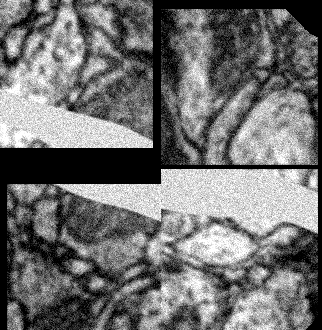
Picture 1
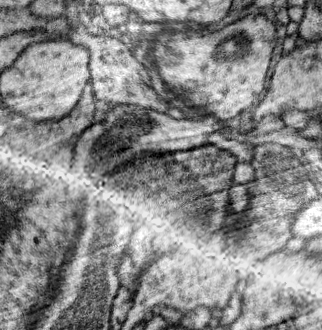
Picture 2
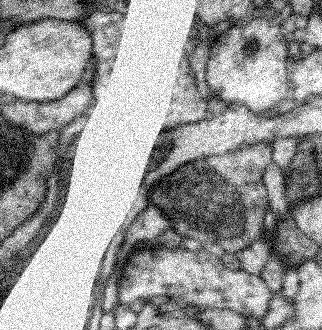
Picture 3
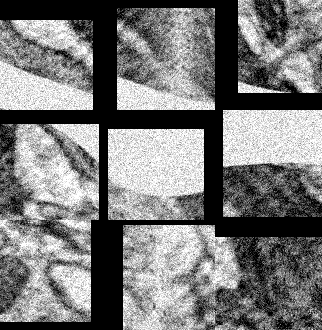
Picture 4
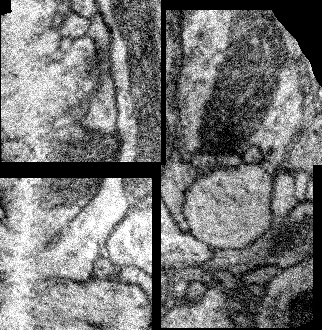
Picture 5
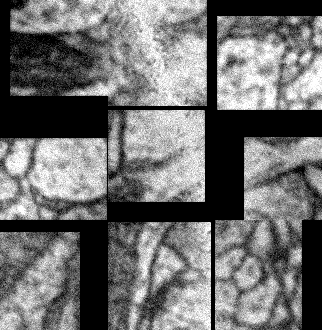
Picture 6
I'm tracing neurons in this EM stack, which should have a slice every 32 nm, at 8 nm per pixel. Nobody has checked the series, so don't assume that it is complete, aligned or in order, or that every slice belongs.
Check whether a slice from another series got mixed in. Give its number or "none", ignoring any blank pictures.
4

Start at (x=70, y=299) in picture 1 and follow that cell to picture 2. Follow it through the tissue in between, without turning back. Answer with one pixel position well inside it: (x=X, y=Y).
(x=285, y=182)

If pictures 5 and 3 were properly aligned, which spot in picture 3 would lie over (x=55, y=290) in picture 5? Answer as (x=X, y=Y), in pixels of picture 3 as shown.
(x=265, y=104)

